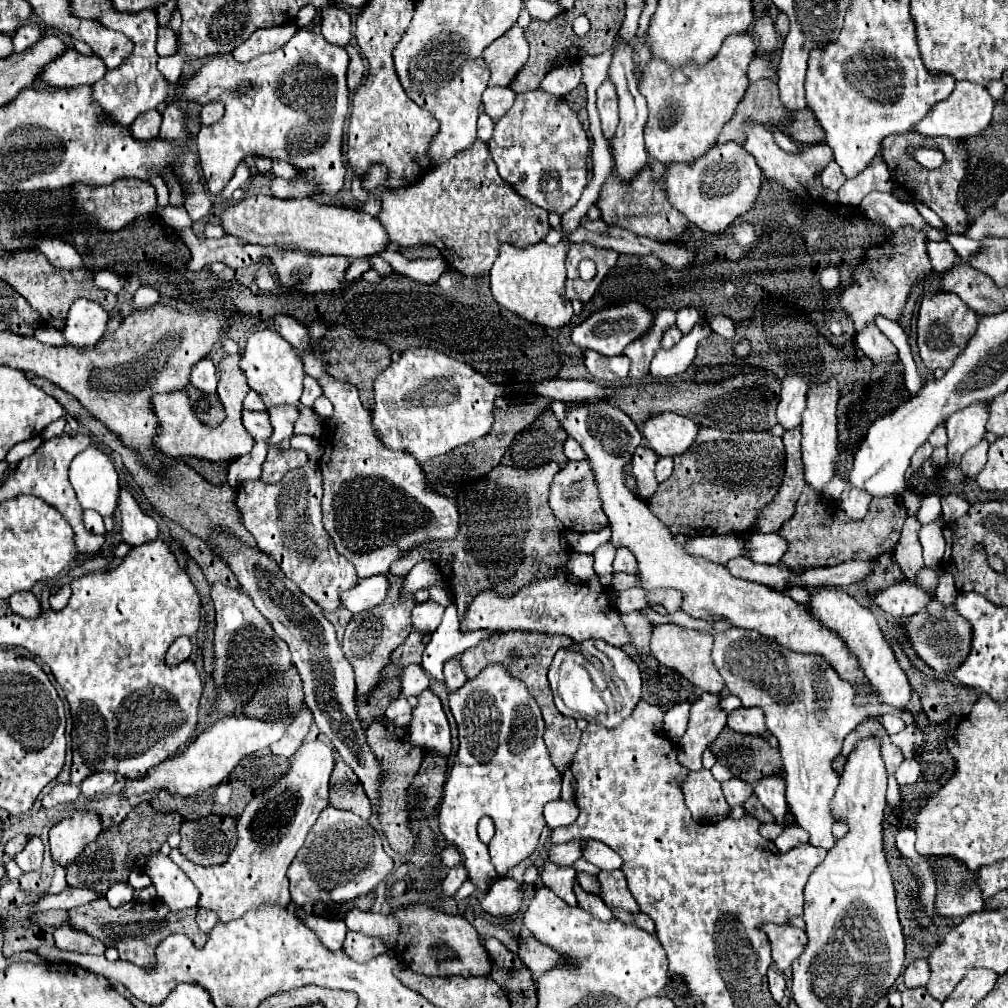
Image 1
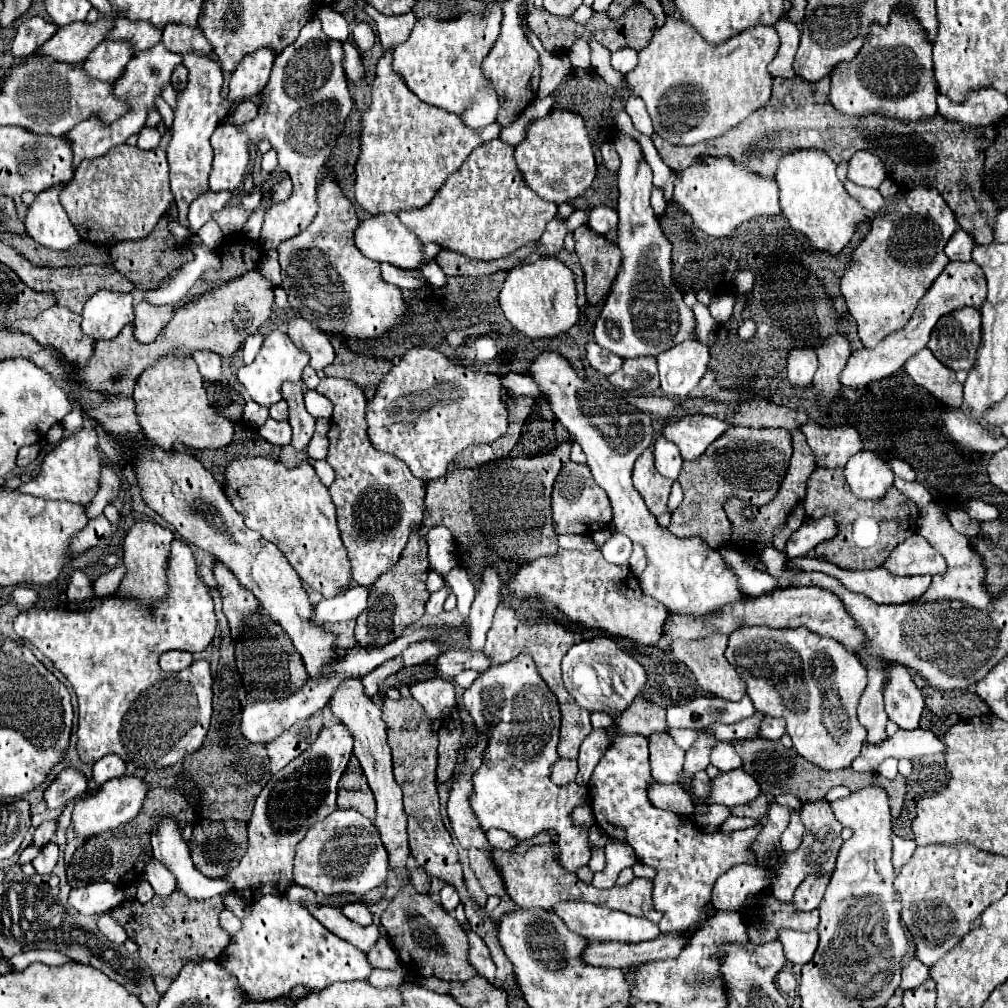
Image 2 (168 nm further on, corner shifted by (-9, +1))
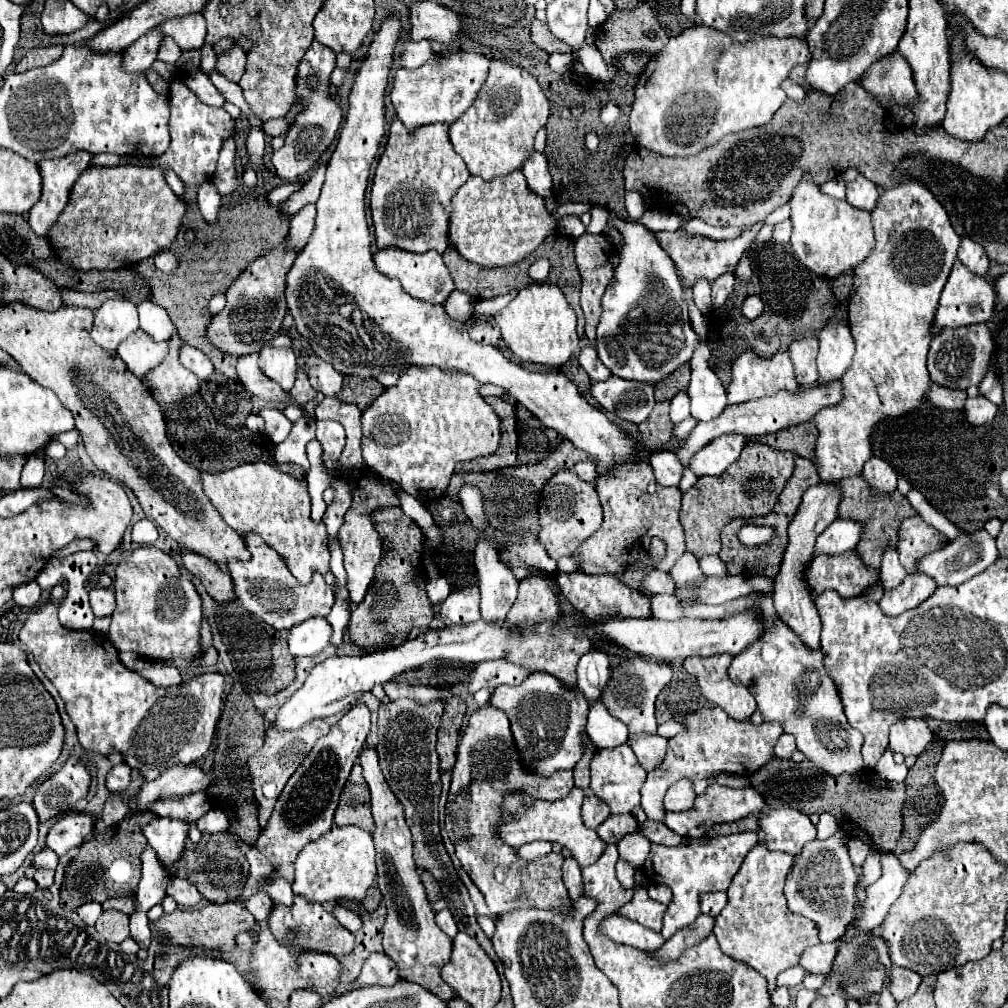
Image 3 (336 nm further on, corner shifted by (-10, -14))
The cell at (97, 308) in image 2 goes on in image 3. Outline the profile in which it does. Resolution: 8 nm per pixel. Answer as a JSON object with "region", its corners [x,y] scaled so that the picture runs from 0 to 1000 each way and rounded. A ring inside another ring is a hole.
{"region":[[[106,298],[94,310],[90,335],[104,347],[116,347],[116,343],[138,327],[136,306],[130,298]]]}

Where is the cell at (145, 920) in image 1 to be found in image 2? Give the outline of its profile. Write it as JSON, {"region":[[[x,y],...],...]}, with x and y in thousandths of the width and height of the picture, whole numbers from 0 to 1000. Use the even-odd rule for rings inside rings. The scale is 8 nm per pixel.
{"region":[[[171,886],[169,890],[153,890],[147,896],[139,896],[139,894],[123,894],[121,900],[115,900],[113,910],[119,914],[119,918],[125,922],[127,930],[133,932],[139,938],[139,949],[149,957],[155,981],[159,985],[165,985],[165,981],[169,979],[169,975],[177,969],[179,961],[183,955],[187,953],[198,953],[198,951],[216,951],[220,941],[224,941],[224,938],[228,936],[228,928],[222,926],[220,918],[216,916],[216,908],[222,902],[222,890],[208,890],[204,894],[192,894],[187,892],[183,886]]]}

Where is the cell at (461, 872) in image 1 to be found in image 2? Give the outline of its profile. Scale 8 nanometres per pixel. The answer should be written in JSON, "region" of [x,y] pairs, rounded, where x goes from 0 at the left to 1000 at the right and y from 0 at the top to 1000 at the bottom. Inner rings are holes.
{"region":[[[440,878],[438,884],[437,884],[437,898],[438,898],[444,906],[448,906],[448,904],[454,900],[454,896],[456,896],[456,892],[454,892],[452,882],[450,882],[448,878]]]}

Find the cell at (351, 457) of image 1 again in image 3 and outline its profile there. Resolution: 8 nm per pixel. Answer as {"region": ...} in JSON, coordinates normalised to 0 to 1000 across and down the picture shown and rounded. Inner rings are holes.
{"region":[[[332,393],[328,395],[320,395],[314,405],[313,405],[313,413],[314,417],[334,417],[340,421],[342,429],[344,429],[344,440],[336,452],[336,460],[342,464],[342,468],[338,468],[338,476],[346,480],[348,484],[348,504],[342,510],[342,518],[336,524],[336,542],[340,546],[342,552],[342,565],[344,565],[344,583],[346,583],[346,591],[350,599],[356,599],[372,571],[372,563],[378,560],[378,554],[382,550],[382,534],[372,526],[370,520],[370,510],[376,504],[390,504],[396,502],[396,488],[394,488],[394,480],[390,476],[382,476],[378,472],[374,472],[360,456],[358,452],[358,409],[352,401],[344,401],[334,397]]]}

